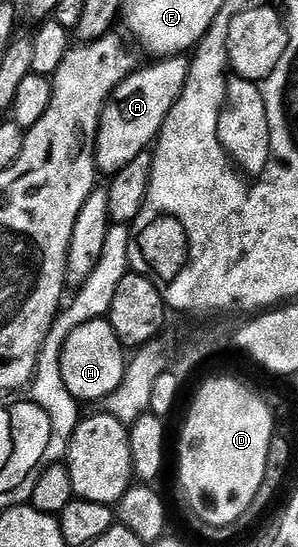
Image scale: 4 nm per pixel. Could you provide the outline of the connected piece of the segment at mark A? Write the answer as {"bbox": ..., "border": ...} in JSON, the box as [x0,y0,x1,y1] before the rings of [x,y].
{"bbox":[96,57,190,177],"border":[[[164,57],[152,62],[156,63],[149,67],[141,66],[128,74],[117,85],[100,114],[100,128],[96,134],[96,166],[103,174],[105,171],[108,177],[130,165],[138,153],[149,150],[155,144],[170,109],[174,109],[188,80],[190,63],[187,58]]]}

